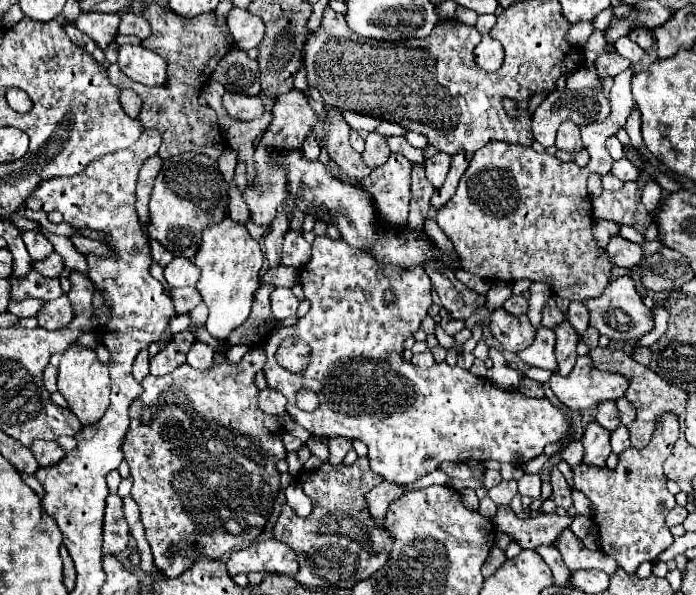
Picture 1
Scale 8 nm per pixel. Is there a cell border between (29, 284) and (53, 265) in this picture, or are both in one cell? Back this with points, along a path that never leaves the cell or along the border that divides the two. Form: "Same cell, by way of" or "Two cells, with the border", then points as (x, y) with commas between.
Two cells, with the border (33, 267), (35, 267), (39, 272), (41, 272), (41, 274), (44, 274), (46, 277), (59, 279)

